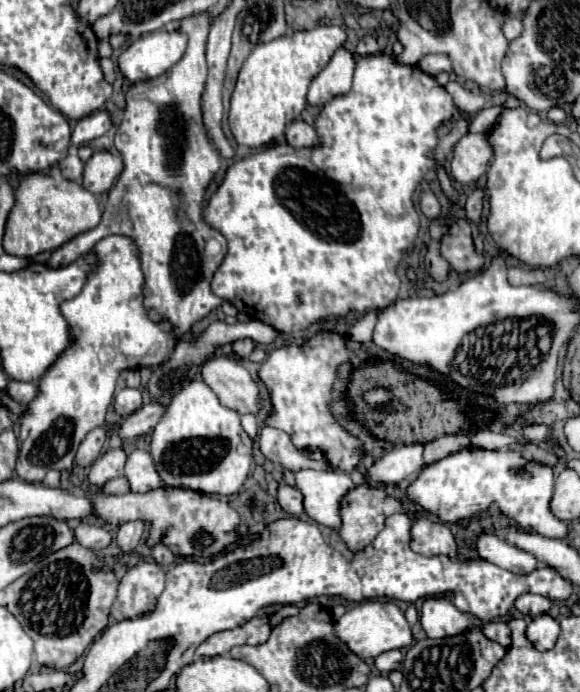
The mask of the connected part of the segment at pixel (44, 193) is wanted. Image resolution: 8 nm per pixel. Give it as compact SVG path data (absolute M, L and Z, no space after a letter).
M42 173L26 175L14 191L16 201L4 229L4 251L16 257L34 257L42 251L54 251L72 235L98 225L102 211L96 197L82 185L62 179L56 181Z

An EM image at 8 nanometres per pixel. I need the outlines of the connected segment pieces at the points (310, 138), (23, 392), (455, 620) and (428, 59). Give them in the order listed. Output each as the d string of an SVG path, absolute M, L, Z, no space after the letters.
M292 121L286 127L286 141L292 147L314 147L318 143L316 131L306 121Z
M10 381L4 389L4 393L16 401L16 403L22 403L22 405L28 405L34 397L36 397L36 383L22 383L22 381Z
M428 597L420 607L420 623L428 637L440 639L472 627L466 613L458 611L448 597Z
M426 55L426 57L418 63L418 67L420 67L422 71L430 73L430 75L436 75L436 73L440 73L440 71L446 71L446 73L452 71L452 65L450 65L450 61L448 61L446 55Z

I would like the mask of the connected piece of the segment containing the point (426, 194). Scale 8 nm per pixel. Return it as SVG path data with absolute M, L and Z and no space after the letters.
M422 191L420 193L420 211L428 217L428 219L434 219L440 215L440 203L438 199L434 197L432 191Z

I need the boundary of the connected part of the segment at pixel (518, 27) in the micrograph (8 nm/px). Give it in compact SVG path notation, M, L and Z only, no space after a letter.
M506 17L502 31L504 31L506 39L508 39L508 41L512 41L512 39L516 39L516 37L520 35L520 31L522 31L522 21L520 21L520 19L516 19L516 17Z

